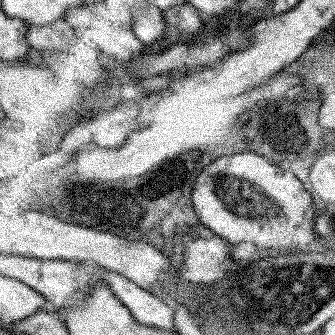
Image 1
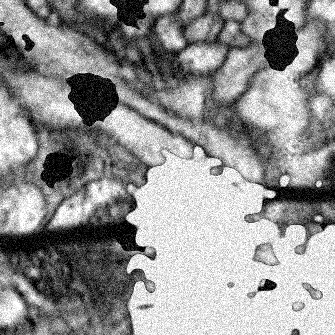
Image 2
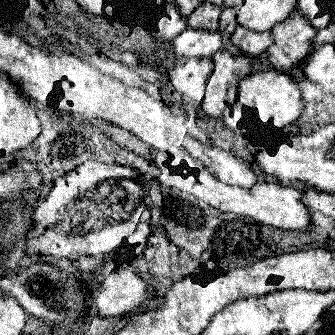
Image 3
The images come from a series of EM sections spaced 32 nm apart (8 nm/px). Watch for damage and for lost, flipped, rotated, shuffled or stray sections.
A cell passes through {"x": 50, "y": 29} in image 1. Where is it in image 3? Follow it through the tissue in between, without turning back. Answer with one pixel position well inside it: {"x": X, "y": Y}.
{"x": 252, "y": 45}

